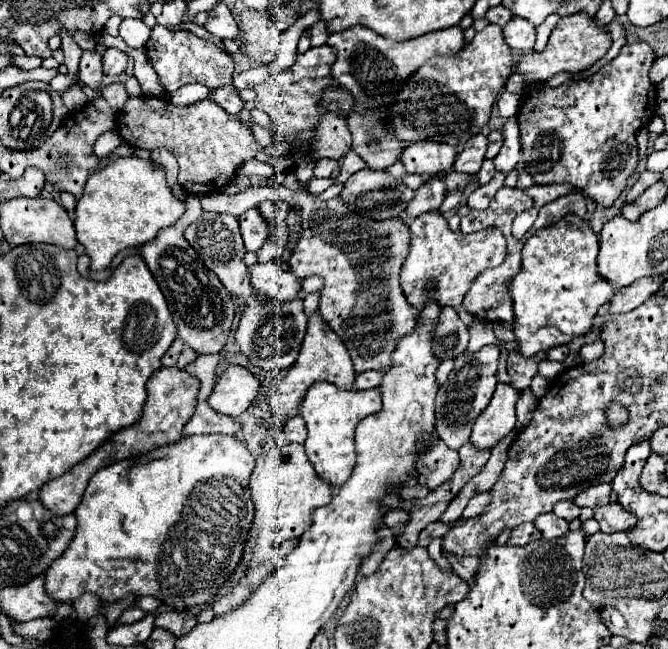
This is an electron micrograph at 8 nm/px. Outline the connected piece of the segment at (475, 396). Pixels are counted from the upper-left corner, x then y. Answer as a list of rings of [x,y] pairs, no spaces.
[[[485,345],[475,353],[463,353],[457,357],[453,371],[449,373],[447,381],[437,391],[437,423],[435,433],[441,441],[447,443],[451,449],[459,449],[469,441],[473,423],[477,415],[489,405],[491,395],[497,385],[497,345]]]

